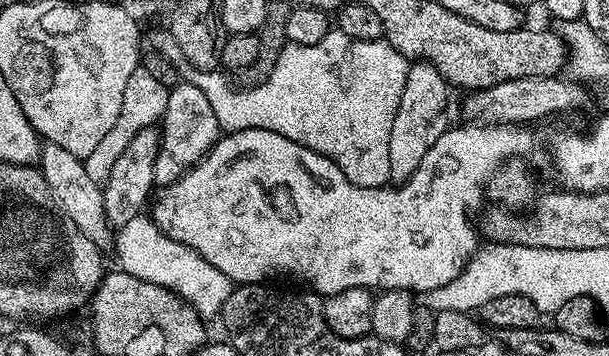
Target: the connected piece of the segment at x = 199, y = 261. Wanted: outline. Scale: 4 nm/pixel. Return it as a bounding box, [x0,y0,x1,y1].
[115,216,231,320]

